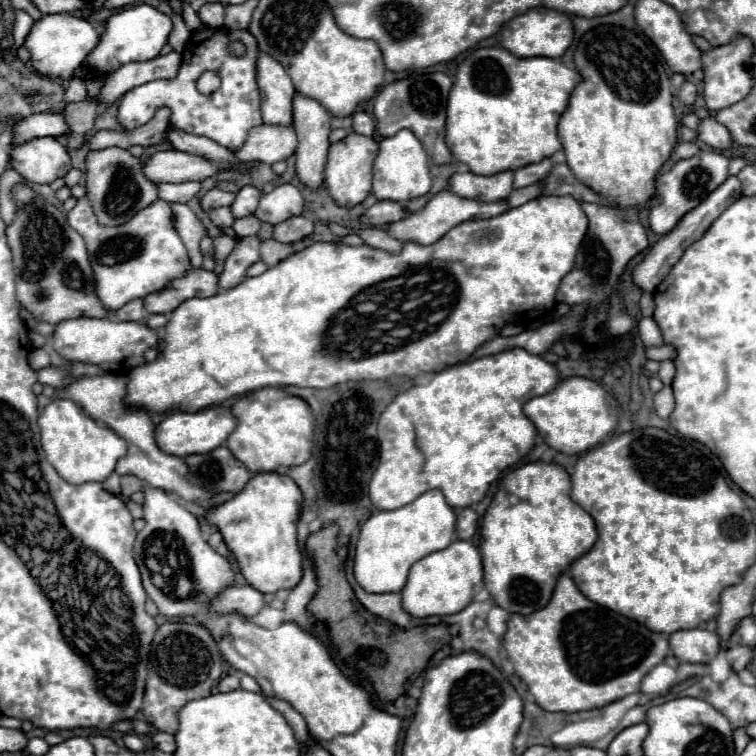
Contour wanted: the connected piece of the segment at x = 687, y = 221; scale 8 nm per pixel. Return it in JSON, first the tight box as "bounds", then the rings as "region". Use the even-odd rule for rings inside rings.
{"bounds":[632,176,742,292],"region":[[[730,176],[730,178],[728,178],[722,186],[718,186],[704,202],[700,202],[700,206],[696,206],[696,210],[690,210],[690,212],[680,220],[680,226],[676,226],[676,230],[672,230],[672,234],[666,234],[654,248],[650,248],[648,256],[642,260],[642,264],[636,266],[636,270],[634,270],[634,274],[632,274],[634,282],[636,282],[644,292],[654,292],[656,286],[670,274],[672,266],[682,258],[684,250],[686,250],[692,242],[696,242],[696,238],[700,238],[700,236],[712,226],[712,222],[714,222],[732,202],[736,202],[740,196],[742,196],[742,192],[740,192],[740,180],[738,180],[736,176]]]}

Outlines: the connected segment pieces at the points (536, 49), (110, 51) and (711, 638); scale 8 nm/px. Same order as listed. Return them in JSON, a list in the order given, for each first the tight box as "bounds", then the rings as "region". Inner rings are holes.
[{"bounds":[502,8,574,58],"region":[[[532,8],[526,14],[520,14],[502,26],[502,46],[520,58],[532,56],[560,58],[570,48],[572,40],[574,40],[572,20],[568,18],[568,14],[552,8]]]},{"bounds":[84,4,172,76],"region":[[[136,4],[130,8],[124,8],[112,16],[108,16],[106,24],[104,24],[104,32],[100,36],[98,46],[88,54],[84,66],[88,70],[92,70],[94,74],[102,74],[108,76],[112,72],[116,72],[120,66],[130,64],[130,62],[146,62],[152,60],[160,54],[162,46],[168,40],[168,34],[172,30],[172,20],[158,12],[156,8],[148,6],[148,4]]]},{"bounds":[668,630,720,664],"region":[[[678,630],[668,638],[672,654],[680,662],[706,664],[720,652],[720,638],[710,630]]]}]

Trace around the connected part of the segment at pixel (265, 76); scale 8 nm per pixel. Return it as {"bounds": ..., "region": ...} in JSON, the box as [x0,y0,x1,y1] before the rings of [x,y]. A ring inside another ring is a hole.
{"bounds":[258,52,294,124],"region":[[[260,52],[258,64],[258,86],[262,96],[262,120],[266,124],[292,124],[292,102],[294,102],[294,84],[288,78],[286,70],[268,54]]]}

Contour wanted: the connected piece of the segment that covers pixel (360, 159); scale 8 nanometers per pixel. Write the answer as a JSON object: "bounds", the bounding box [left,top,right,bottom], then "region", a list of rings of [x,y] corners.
{"bounds":[324,132,378,206],"region":[[[350,132],[344,140],[334,142],[328,152],[328,164],[324,170],[324,182],[330,192],[330,196],[340,206],[356,206],[360,204],[372,188],[372,162],[378,154],[378,142],[370,136],[362,136],[356,132]]]}

